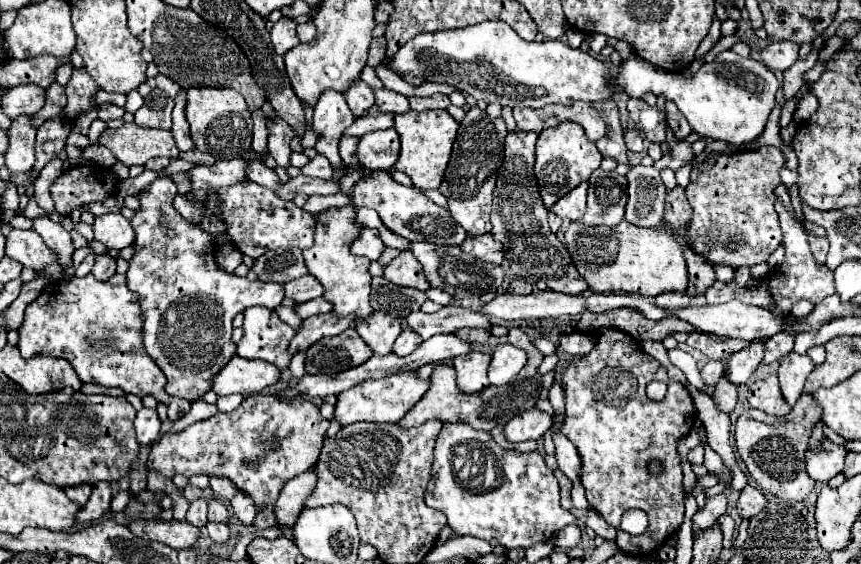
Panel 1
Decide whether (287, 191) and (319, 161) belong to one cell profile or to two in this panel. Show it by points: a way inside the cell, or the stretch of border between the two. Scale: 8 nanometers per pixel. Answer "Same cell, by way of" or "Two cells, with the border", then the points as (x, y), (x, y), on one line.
Two cells, with the border (302, 173), (315, 178), (332, 179)

